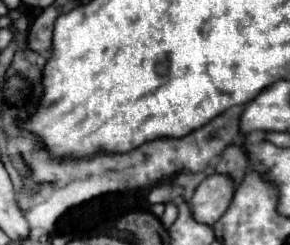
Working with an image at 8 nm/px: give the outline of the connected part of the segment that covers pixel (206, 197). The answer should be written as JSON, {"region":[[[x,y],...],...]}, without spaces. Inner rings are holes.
{"region":[[[222,173],[208,175],[198,185],[198,189],[190,201],[194,219],[198,223],[212,227],[226,213],[228,205],[232,203],[234,191],[236,191],[236,185],[228,175],[222,175]]]}

